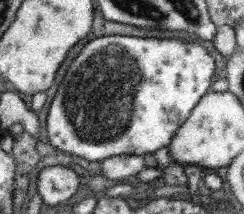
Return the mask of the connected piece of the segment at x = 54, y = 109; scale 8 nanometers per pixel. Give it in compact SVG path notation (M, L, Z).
M109 35L91 41L72 61L48 109L47 142L59 151L88 161L118 155L145 155L169 147L195 107L209 94L217 63L209 49L187 39L123 37Z

